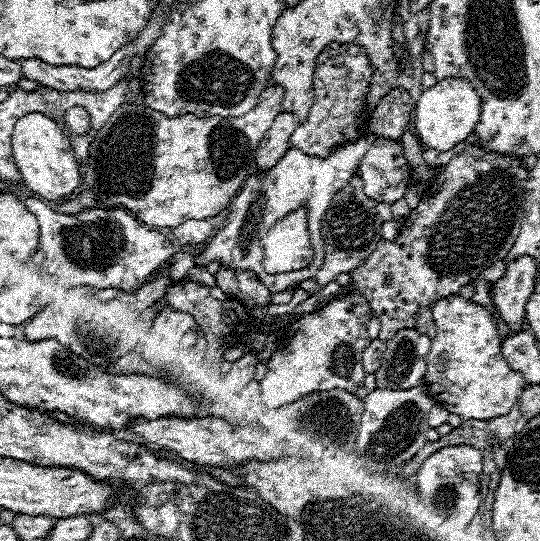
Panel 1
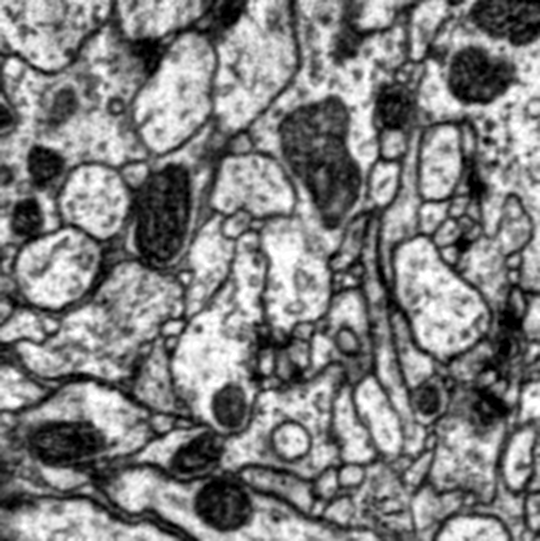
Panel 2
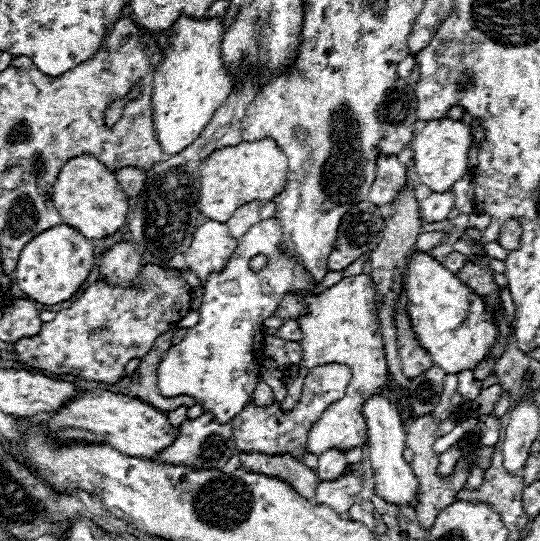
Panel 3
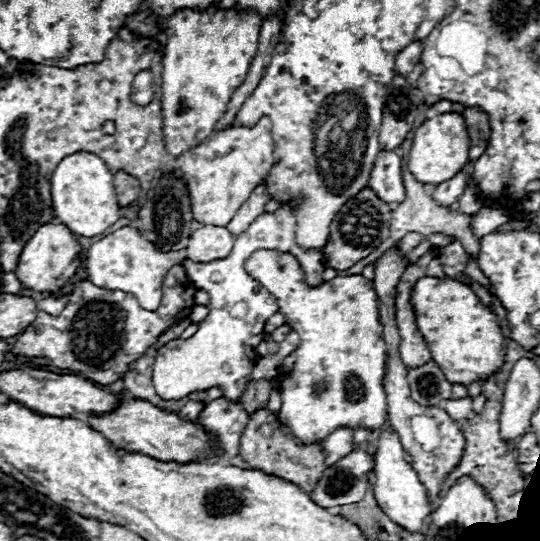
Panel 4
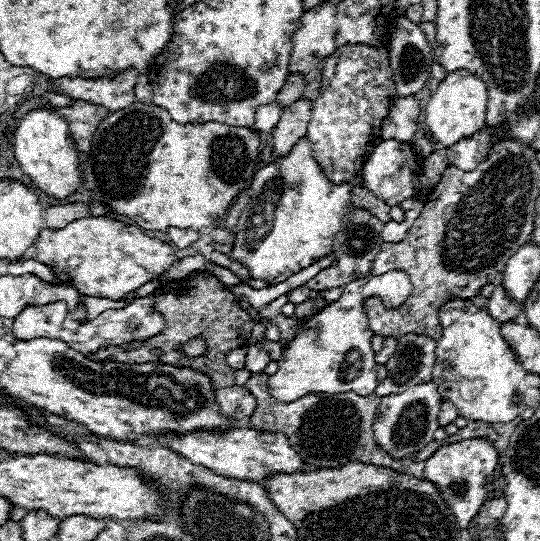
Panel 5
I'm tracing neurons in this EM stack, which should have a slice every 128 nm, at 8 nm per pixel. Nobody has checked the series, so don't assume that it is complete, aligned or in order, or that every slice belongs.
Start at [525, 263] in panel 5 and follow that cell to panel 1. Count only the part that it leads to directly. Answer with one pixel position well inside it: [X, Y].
[511, 293]

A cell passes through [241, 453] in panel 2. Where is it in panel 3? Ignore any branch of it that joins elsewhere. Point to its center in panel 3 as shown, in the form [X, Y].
[267, 430]

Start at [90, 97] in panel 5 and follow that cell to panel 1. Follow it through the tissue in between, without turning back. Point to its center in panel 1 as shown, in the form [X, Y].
[65, 78]

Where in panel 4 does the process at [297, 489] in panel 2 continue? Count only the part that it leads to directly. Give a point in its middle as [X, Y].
[263, 446]

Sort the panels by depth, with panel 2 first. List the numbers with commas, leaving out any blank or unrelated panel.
2, 3, 4, 1, 5

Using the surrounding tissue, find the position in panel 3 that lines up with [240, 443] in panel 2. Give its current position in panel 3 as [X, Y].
[240, 443]

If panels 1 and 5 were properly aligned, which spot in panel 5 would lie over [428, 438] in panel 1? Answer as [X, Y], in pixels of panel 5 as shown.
[436, 442]

